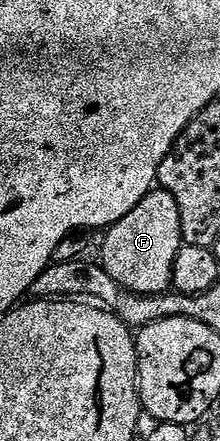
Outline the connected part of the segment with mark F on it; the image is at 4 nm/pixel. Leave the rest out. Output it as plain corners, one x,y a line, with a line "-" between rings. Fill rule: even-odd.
164,190
148,192
143,202
139,202
131,214
112,224
104,236
99,263
120,288
144,296
170,291
175,258
183,243
179,206
171,193

